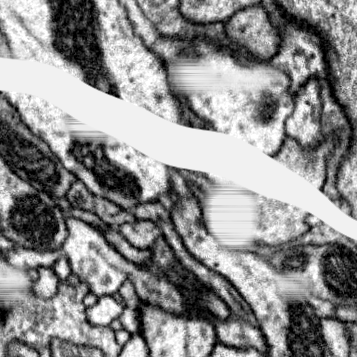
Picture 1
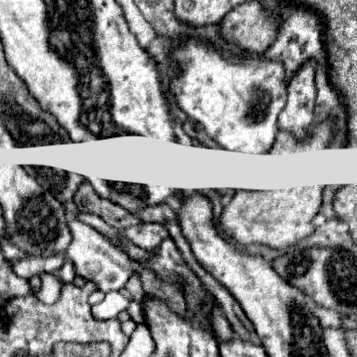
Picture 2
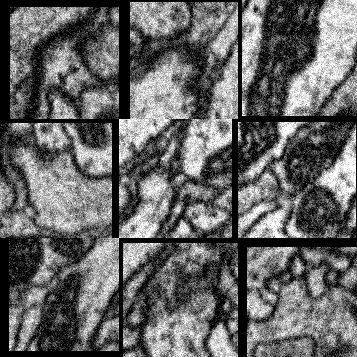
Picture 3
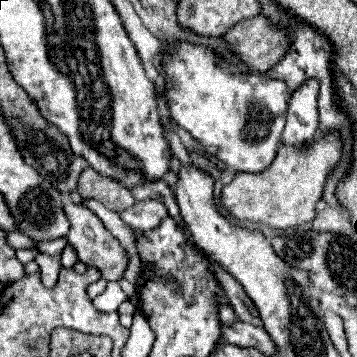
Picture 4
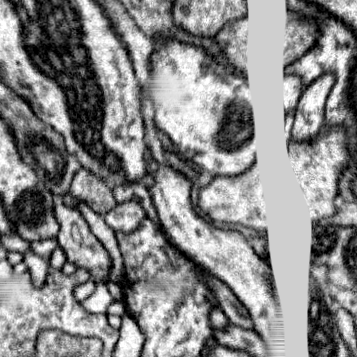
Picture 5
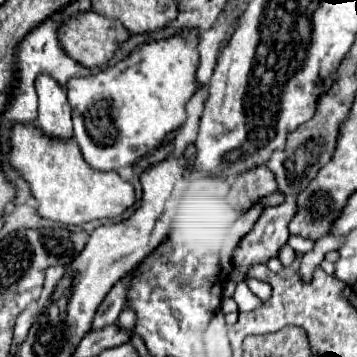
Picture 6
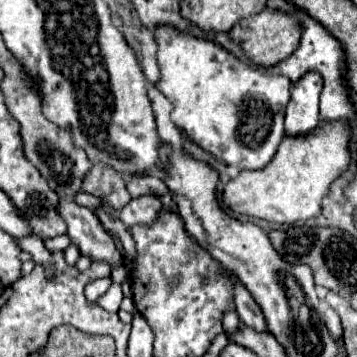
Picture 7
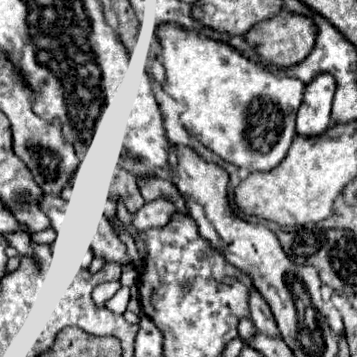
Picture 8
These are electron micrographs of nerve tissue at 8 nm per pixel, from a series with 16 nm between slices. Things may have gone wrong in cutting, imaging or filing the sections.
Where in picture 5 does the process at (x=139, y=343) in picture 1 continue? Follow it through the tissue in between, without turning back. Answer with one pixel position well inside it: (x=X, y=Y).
(x=129, y=347)

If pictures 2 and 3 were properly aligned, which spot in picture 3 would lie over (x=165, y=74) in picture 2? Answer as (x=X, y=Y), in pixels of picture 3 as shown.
(x=201, y=89)

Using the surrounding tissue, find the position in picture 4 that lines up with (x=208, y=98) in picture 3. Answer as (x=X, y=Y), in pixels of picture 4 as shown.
(x=158, y=97)

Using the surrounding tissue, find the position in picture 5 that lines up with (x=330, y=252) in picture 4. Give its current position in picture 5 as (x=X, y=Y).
(x=351, y=248)

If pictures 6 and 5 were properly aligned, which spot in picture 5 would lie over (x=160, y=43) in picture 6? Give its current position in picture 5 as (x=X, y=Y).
(x=187, y=45)

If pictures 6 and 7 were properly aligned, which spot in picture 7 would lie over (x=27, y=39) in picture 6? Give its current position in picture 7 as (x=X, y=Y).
(x=329, y=39)

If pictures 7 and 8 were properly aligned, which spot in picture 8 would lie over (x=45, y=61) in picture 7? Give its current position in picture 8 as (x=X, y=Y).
(x=29, y=56)

